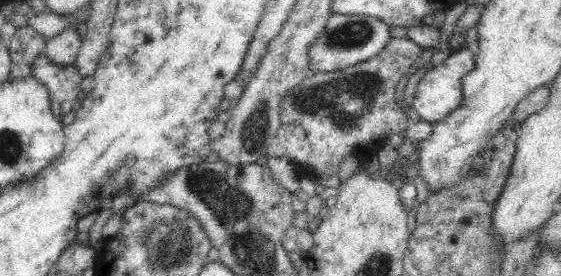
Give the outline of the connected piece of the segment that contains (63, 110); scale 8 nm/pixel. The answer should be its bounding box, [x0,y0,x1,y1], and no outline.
[32,54,83,120]

